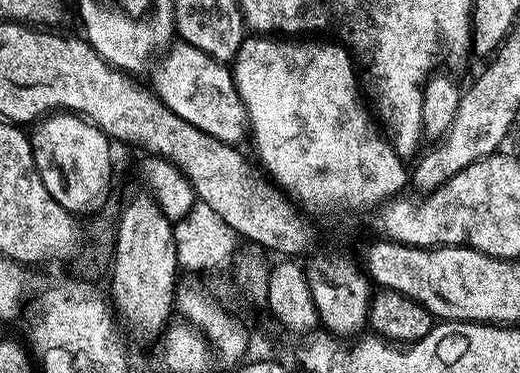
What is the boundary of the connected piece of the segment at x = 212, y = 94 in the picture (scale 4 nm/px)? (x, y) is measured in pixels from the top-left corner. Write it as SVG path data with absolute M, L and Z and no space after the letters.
M185 42L175 43L169 49L167 56L168 60L162 61L160 66L158 64L153 71L155 74L152 89L161 102L184 121L189 121L191 125L197 126L198 129L218 138L219 141L235 145L241 143L240 140L243 137L245 139L250 130L248 111L233 81L231 69L221 61L210 58L204 51Z

